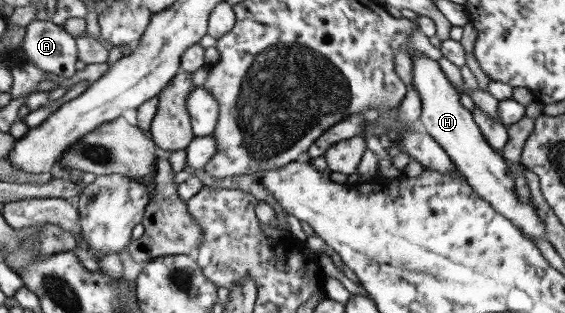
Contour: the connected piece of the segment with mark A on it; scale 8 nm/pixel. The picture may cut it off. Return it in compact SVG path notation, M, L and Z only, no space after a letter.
M34 20L25 31L22 50L26 63L67 79L75 73L77 51L75 37L68 35L69 31L50 20Z

